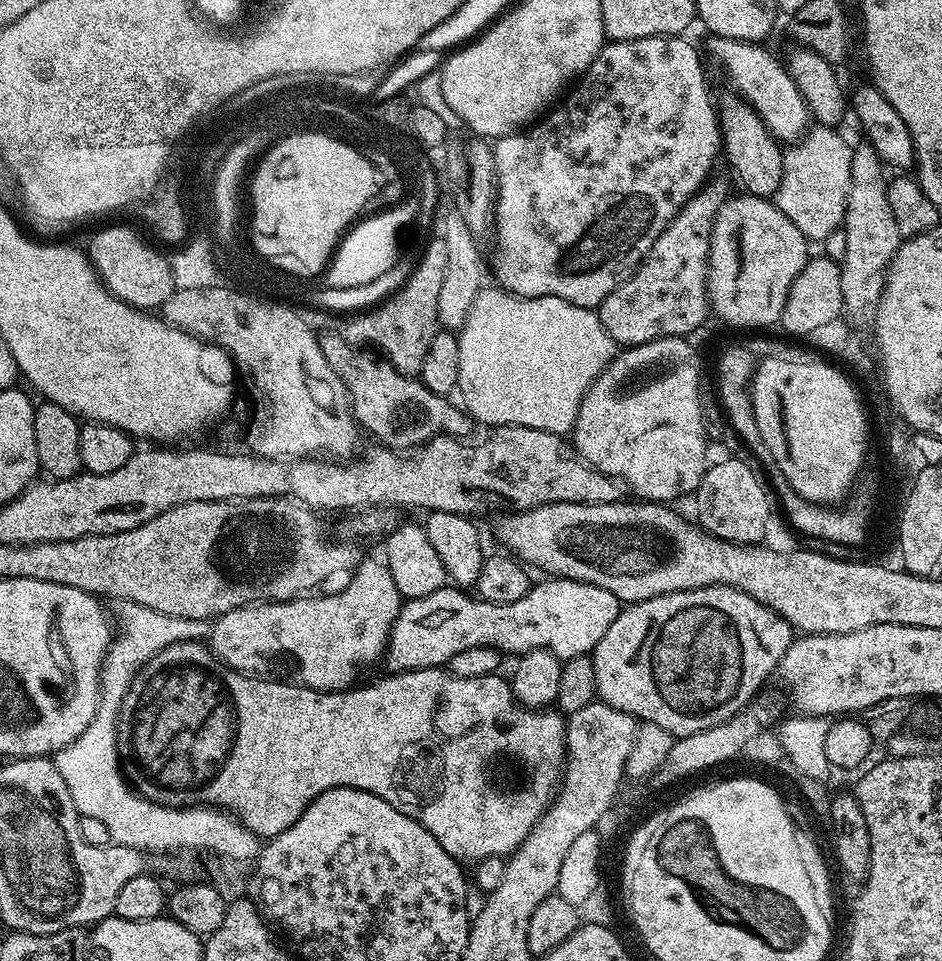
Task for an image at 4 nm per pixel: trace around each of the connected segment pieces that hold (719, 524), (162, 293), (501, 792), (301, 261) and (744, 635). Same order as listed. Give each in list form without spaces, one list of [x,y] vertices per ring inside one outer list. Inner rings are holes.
[[[720,460],[705,467],[694,499],[695,519],[708,535],[729,540],[732,544],[758,544],[765,539],[763,536],[767,534],[768,523],[772,520],[773,501],[770,499],[769,485],[762,479],[761,473],[753,468],[744,460]]]
[[[116,224],[113,228],[94,233],[86,247],[86,256],[96,269],[100,283],[131,308],[156,310],[172,296],[174,285],[171,263],[167,259],[164,261],[132,228]]]
[[[199,639],[183,640],[177,644],[171,644],[163,648],[158,654],[154,654],[148,659],[143,668],[136,673],[136,677],[132,679],[132,684],[128,688],[128,692],[124,695],[124,707],[120,709],[120,720],[116,724],[116,747],[123,759],[136,760],[136,764],[125,763],[122,771],[125,780],[128,781],[131,787],[135,788],[140,795],[148,800],[152,800],[155,804],[167,804],[170,808],[183,808],[185,806],[215,806],[233,816],[244,825],[248,831],[253,832],[257,838],[271,838],[282,834],[282,830],[286,830],[290,826],[294,826],[294,822],[298,822],[298,818],[302,814],[302,810],[306,810],[306,806],[310,806],[310,802],[314,798],[318,798],[326,790],[331,788],[357,788],[358,790],[366,790],[370,794],[374,794],[378,798],[382,798],[386,802],[390,802],[390,806],[394,806],[394,810],[398,810],[402,814],[406,814],[406,818],[414,818],[414,822],[418,822],[426,830],[430,830],[430,834],[434,834],[434,838],[438,838],[438,846],[442,846],[442,850],[446,850],[446,854],[450,854],[455,860],[461,862],[479,862],[488,859],[491,856],[501,856],[507,858],[511,856],[514,849],[530,834],[530,830],[534,830],[534,826],[540,820],[540,815],[552,803],[553,796],[556,795],[556,789],[560,782],[562,769],[564,766],[564,725],[565,717],[556,710],[533,710],[524,708],[514,697],[512,697],[512,686],[507,679],[503,680],[503,675],[483,676],[482,678],[458,678],[453,676],[451,671],[445,670],[443,667],[438,668],[419,668],[413,672],[392,672],[384,676],[381,680],[376,680],[373,684],[364,684],[361,688],[357,686],[349,687],[347,690],[337,690],[334,692],[320,692],[316,688],[306,688],[303,684],[295,682],[287,682],[276,680],[280,678],[257,678],[246,672],[235,672],[230,667],[225,667],[221,664],[218,657],[214,655],[211,647],[207,643],[200,644]]]
[[[332,137],[328,140],[318,138],[297,138],[296,140],[287,140],[283,146],[277,143],[271,145],[270,150],[264,156],[264,161],[256,168],[256,177],[252,180],[252,212],[250,219],[254,222],[254,230],[250,234],[252,240],[251,247],[256,255],[268,252],[268,257],[283,266],[284,268],[293,267],[299,272],[316,272],[316,268],[320,268],[320,264],[324,264],[324,256],[328,256],[328,248],[332,248],[332,240],[336,240],[336,232],[340,232],[340,228],[344,228],[344,224],[348,224],[348,216],[352,216],[352,212],[356,212],[356,208],[360,208],[360,204],[370,204],[375,201],[378,191],[375,188],[375,178],[372,176],[371,170],[364,164],[364,156],[358,150],[354,150],[351,143],[347,143],[340,139],[336,146],[332,145]]]
[[[715,584],[637,600],[621,607],[610,630],[590,655],[597,697],[636,717],[637,721],[662,726],[673,738],[698,734],[726,722],[747,707],[756,691],[780,666],[782,654],[792,645],[794,629],[774,610],[742,590]]]

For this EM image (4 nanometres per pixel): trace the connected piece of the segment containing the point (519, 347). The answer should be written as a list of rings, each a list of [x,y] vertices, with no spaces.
[[[485,286],[480,289],[478,298],[474,298],[474,306],[470,306],[470,314],[466,314],[466,322],[459,328],[458,335],[458,396],[461,396],[462,407],[473,421],[480,420],[487,426],[499,426],[502,424],[513,424],[514,426],[530,426],[534,430],[546,430],[556,435],[567,435],[575,427],[577,414],[580,410],[581,400],[586,390],[596,380],[598,374],[605,369],[606,365],[616,356],[618,345],[608,335],[605,327],[600,322],[599,315],[589,308],[574,306],[562,298],[553,296],[539,296],[538,298],[526,298],[525,296],[514,296],[504,291],[499,286]]]

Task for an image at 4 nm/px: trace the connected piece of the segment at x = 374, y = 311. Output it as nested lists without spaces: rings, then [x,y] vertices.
[[[442,238],[432,240],[424,248],[416,269],[395,293],[387,300],[353,315],[342,328],[346,342],[357,346],[371,346],[384,359],[396,367],[398,374],[419,377],[422,362],[426,359],[426,349],[430,338],[438,331],[438,294],[446,274],[446,242]]]

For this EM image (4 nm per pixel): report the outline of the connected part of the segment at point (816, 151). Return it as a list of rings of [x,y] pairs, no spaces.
[[[824,124],[809,127],[791,146],[784,148],[782,182],[774,203],[809,242],[822,242],[830,234],[841,231],[847,212],[848,191],[851,184],[851,156],[853,145],[839,136],[836,128]]]

